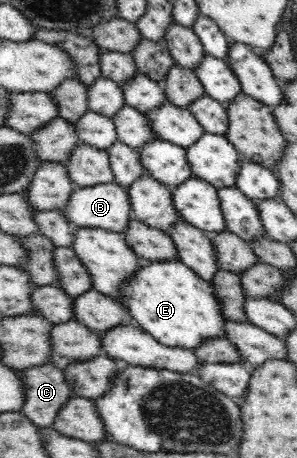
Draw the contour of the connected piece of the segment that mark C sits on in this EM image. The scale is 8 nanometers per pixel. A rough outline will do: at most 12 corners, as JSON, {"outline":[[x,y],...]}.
{"outline":[[55,365],[19,371],[26,390],[21,413],[52,426],[74,398]]}

